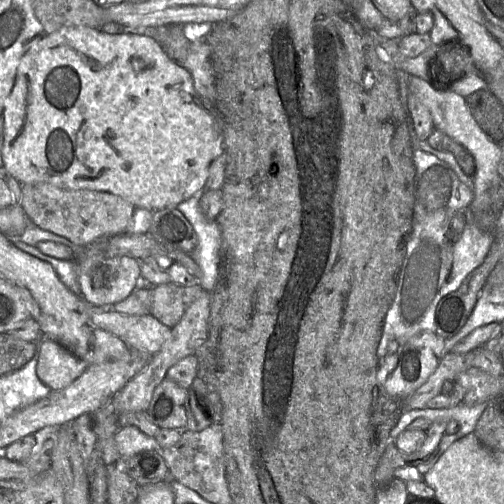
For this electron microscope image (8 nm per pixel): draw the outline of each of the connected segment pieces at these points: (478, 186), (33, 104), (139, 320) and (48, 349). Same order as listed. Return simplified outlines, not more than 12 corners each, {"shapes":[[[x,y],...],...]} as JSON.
{"shapes":[[[417,76],[408,89],[435,129],[473,155],[474,197],[492,186],[501,147],[479,127],[465,97]],[[85,26],[22,55],[21,184],[176,207],[223,117],[152,37]],[[92,307],[92,324],[155,355],[171,328],[150,314]],[[50,339],[39,341],[37,377],[52,391],[88,368]]]}

